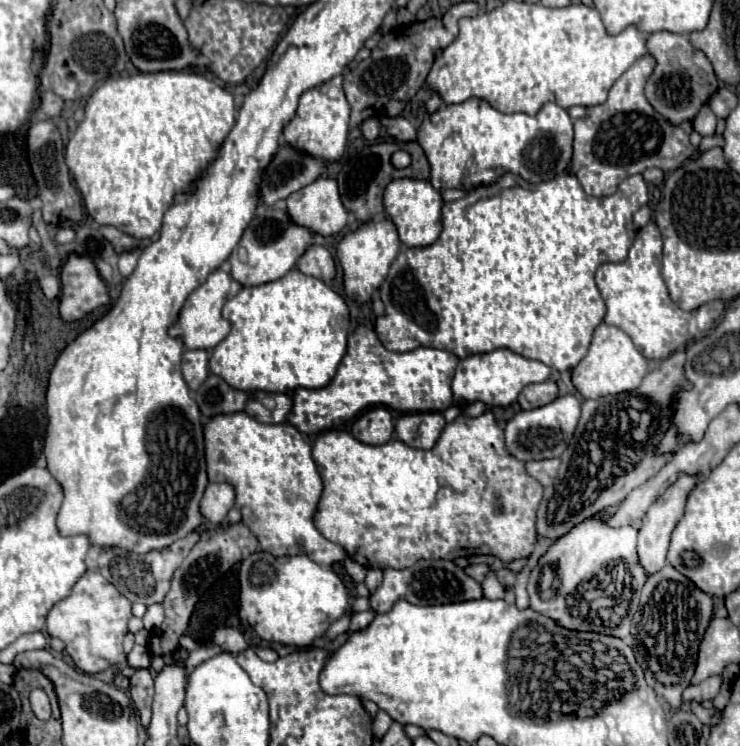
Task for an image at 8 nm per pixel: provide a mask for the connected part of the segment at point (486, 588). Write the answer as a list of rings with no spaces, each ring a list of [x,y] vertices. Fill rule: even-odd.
[[[489,571],[489,573],[485,575],[481,587],[483,587],[483,595],[485,595],[487,599],[503,599],[505,587],[499,583],[499,579],[495,577],[495,573]]]

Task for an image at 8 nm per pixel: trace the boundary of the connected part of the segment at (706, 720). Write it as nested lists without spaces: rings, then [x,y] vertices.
[[[691,703],[691,711],[701,719],[703,725],[713,727],[721,721],[721,713],[717,709],[705,709],[701,703]]]

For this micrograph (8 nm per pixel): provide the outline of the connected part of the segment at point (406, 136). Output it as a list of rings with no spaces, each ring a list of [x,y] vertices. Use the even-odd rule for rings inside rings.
[[[381,117],[383,127],[387,129],[389,135],[393,135],[399,141],[415,141],[417,139],[417,131],[413,129],[413,125],[403,119],[403,117]]]

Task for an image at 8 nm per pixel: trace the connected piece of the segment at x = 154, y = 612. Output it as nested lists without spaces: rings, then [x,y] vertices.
[[[151,605],[147,607],[147,613],[143,617],[143,623],[145,623],[145,629],[147,631],[157,631],[163,623],[163,607],[161,605]]]

